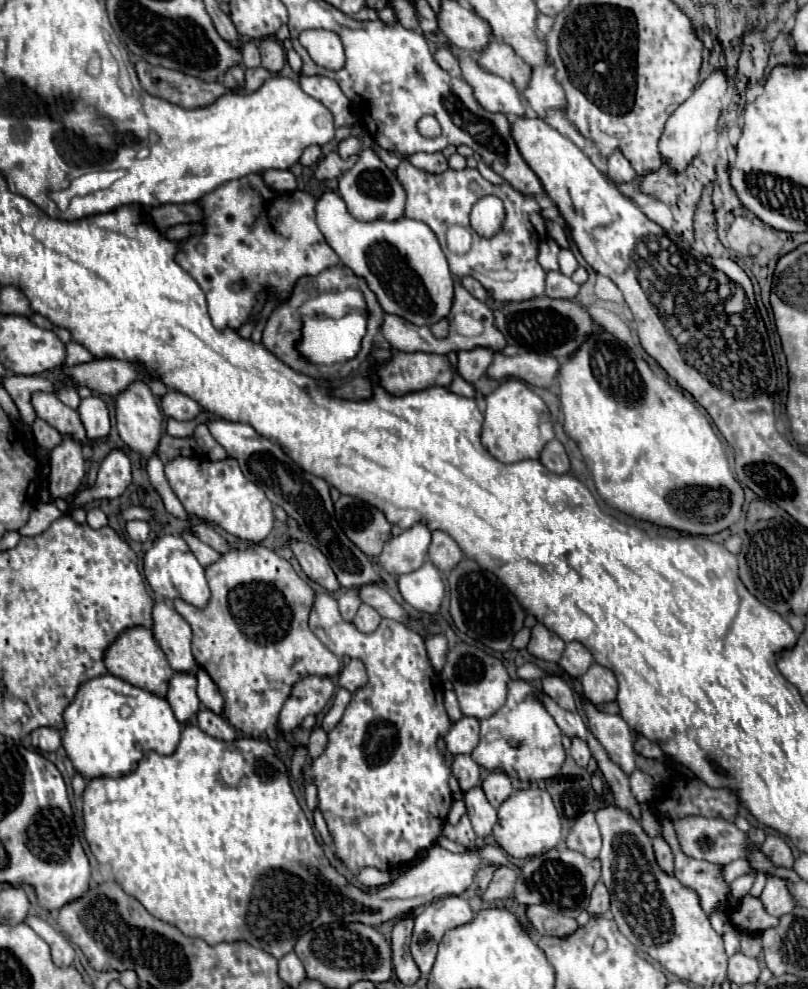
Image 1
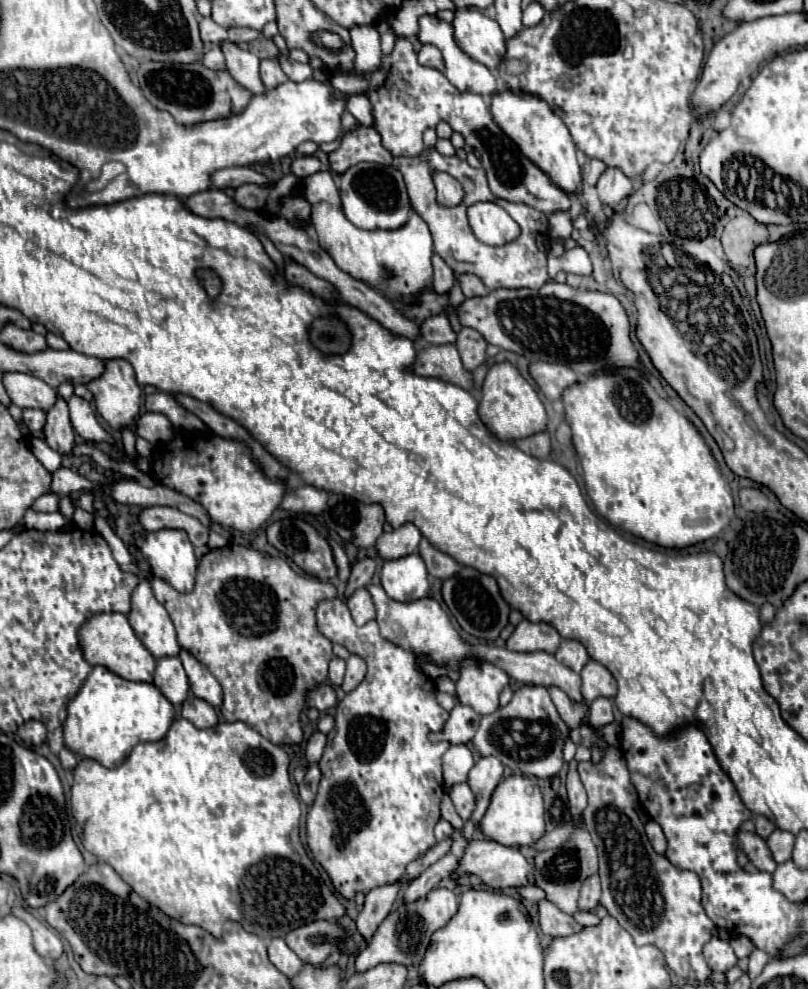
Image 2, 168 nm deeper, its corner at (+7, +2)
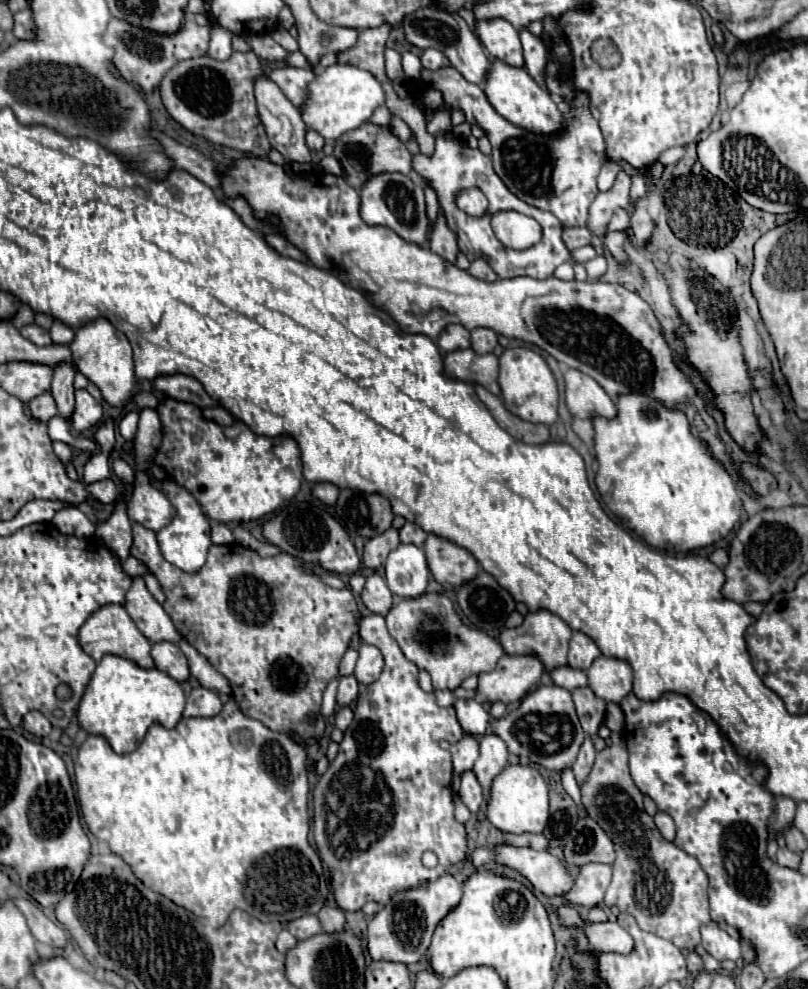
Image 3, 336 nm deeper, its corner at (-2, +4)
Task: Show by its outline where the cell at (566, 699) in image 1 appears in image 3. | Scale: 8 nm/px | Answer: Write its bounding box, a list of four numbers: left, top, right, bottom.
[573,686,607,736]

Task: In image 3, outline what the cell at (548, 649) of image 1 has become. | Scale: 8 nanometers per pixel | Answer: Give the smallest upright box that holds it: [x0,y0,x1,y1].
[499,610,571,670]

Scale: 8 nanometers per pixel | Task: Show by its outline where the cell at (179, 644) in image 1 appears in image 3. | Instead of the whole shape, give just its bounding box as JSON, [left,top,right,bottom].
[125,578,181,642]

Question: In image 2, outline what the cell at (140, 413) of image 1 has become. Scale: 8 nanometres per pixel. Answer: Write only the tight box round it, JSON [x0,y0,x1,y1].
[88,360,142,428]

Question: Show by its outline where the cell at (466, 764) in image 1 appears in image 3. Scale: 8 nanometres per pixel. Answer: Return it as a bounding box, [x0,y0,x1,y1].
[451,734,479,774]

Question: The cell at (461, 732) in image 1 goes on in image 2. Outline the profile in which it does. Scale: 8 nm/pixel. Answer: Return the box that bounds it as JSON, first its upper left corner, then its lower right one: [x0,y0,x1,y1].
[440,702,480,744]

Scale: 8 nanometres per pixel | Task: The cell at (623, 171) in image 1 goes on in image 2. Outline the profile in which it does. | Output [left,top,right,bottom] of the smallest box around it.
[596,166,634,206]

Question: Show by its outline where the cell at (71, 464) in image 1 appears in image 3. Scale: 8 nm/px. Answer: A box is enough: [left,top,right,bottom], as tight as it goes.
[51,362,75,420]

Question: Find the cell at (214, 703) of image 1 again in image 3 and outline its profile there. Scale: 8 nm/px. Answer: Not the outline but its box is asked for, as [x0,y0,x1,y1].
[177,640,231,696]

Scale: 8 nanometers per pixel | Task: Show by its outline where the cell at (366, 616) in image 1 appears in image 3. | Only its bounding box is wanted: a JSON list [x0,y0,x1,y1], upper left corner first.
[361,572,393,616]

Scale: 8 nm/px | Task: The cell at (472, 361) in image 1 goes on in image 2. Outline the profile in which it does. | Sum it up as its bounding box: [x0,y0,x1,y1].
[456,328,486,372]

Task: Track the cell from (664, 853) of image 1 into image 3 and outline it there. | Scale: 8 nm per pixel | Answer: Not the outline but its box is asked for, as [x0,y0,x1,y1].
[655,812,675,842]

